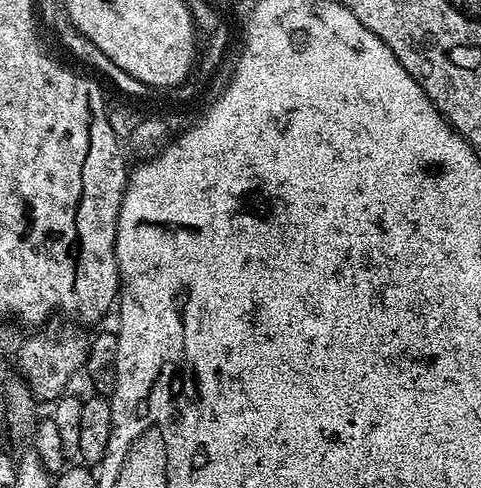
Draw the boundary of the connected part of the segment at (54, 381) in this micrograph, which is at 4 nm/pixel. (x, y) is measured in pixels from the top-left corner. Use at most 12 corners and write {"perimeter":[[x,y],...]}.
{"perimeter":[[44,325],[17,352],[34,401],[66,395],[87,362],[90,333]]}

